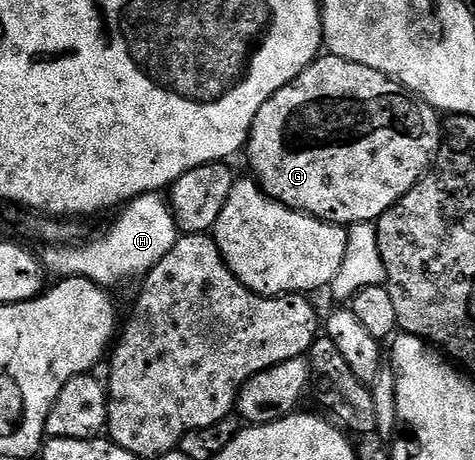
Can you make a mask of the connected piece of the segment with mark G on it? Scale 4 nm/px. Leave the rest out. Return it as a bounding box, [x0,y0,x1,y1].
[245,54,441,226]

